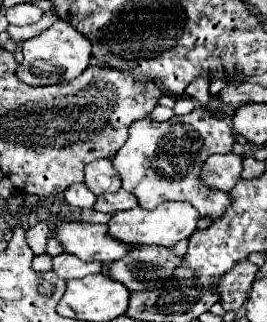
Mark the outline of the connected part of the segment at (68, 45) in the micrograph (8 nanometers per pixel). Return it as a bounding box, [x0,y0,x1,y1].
[16,21,92,85]

